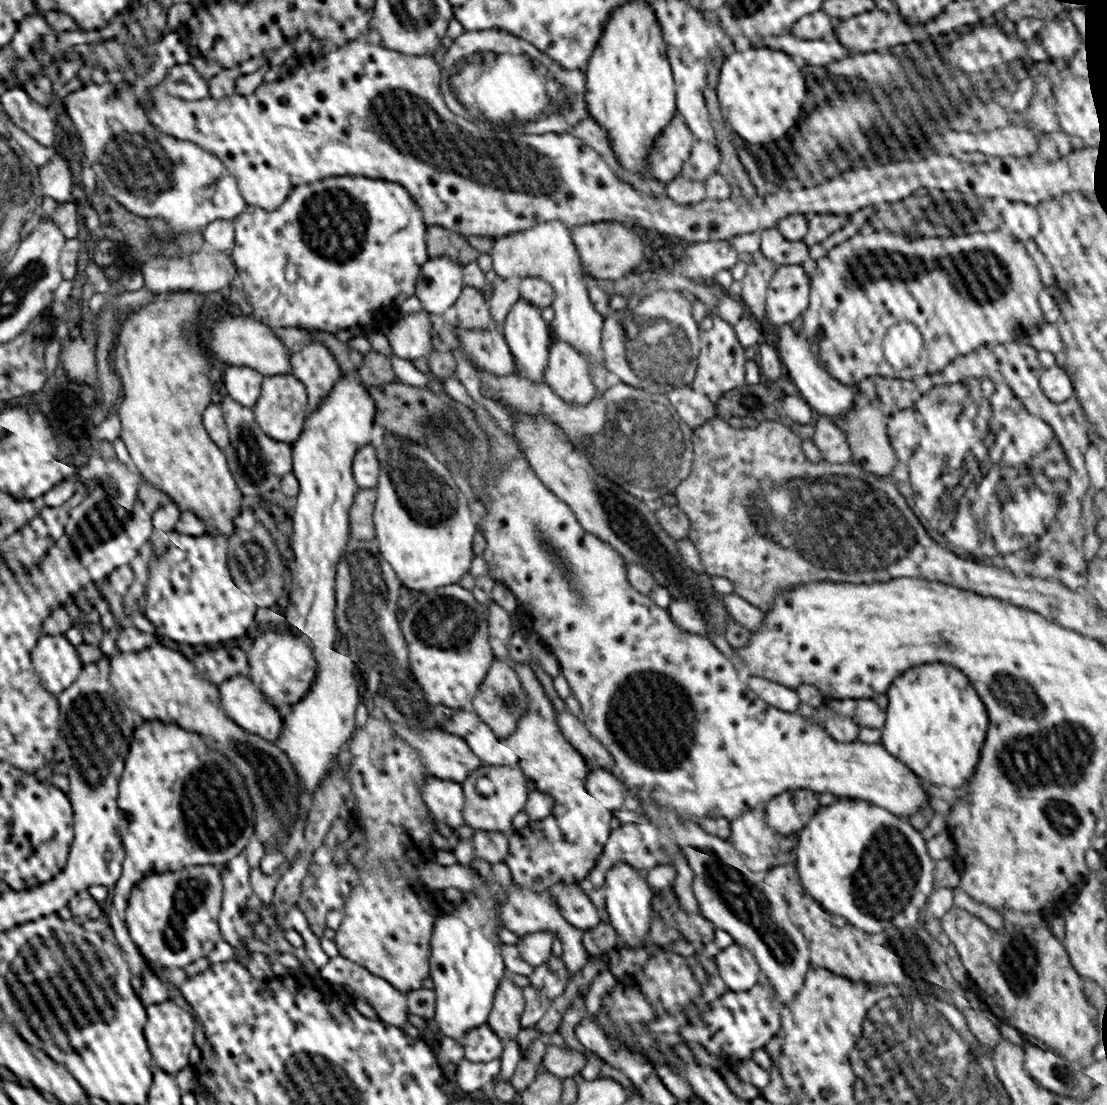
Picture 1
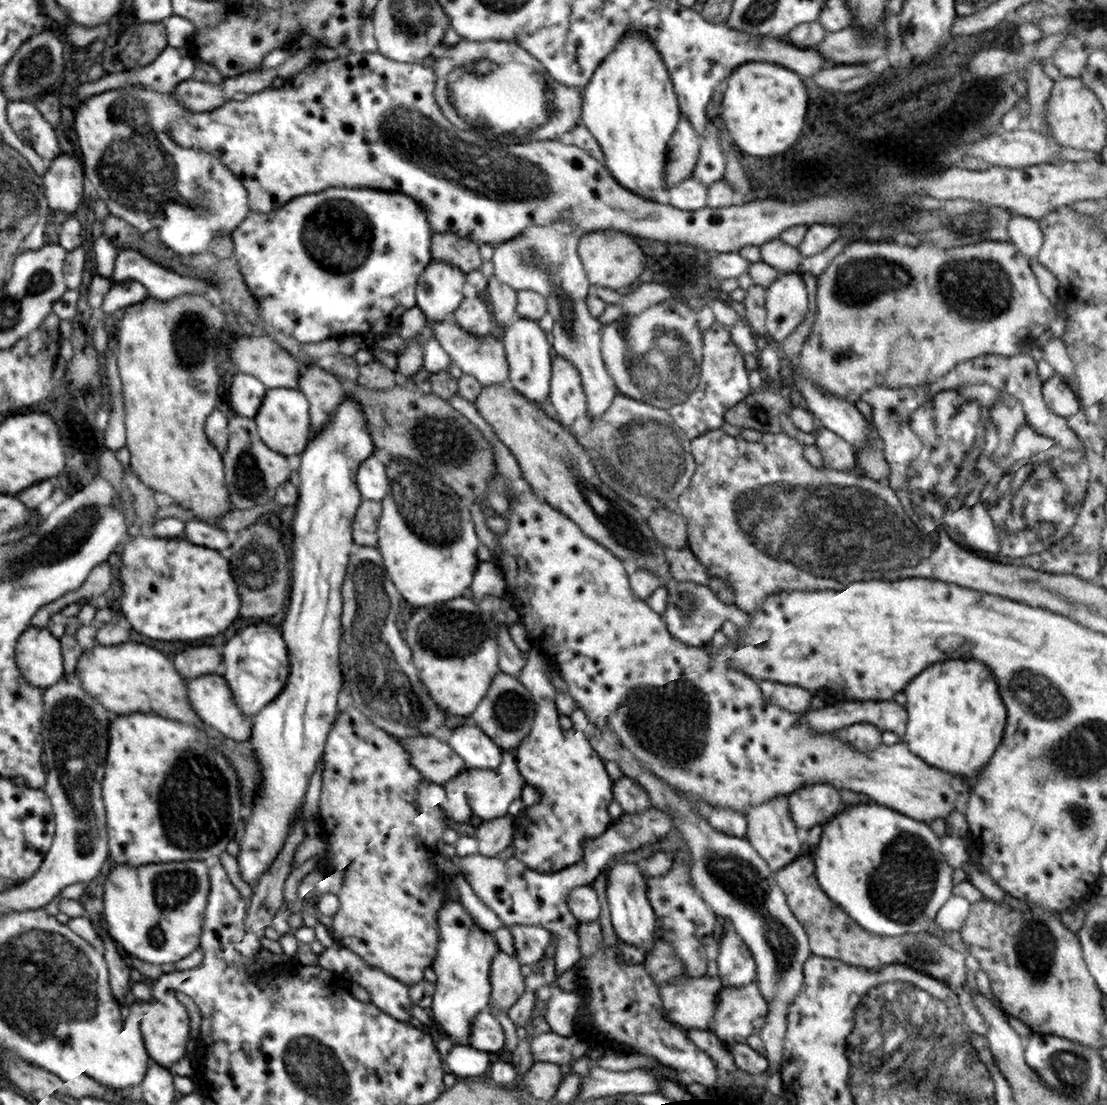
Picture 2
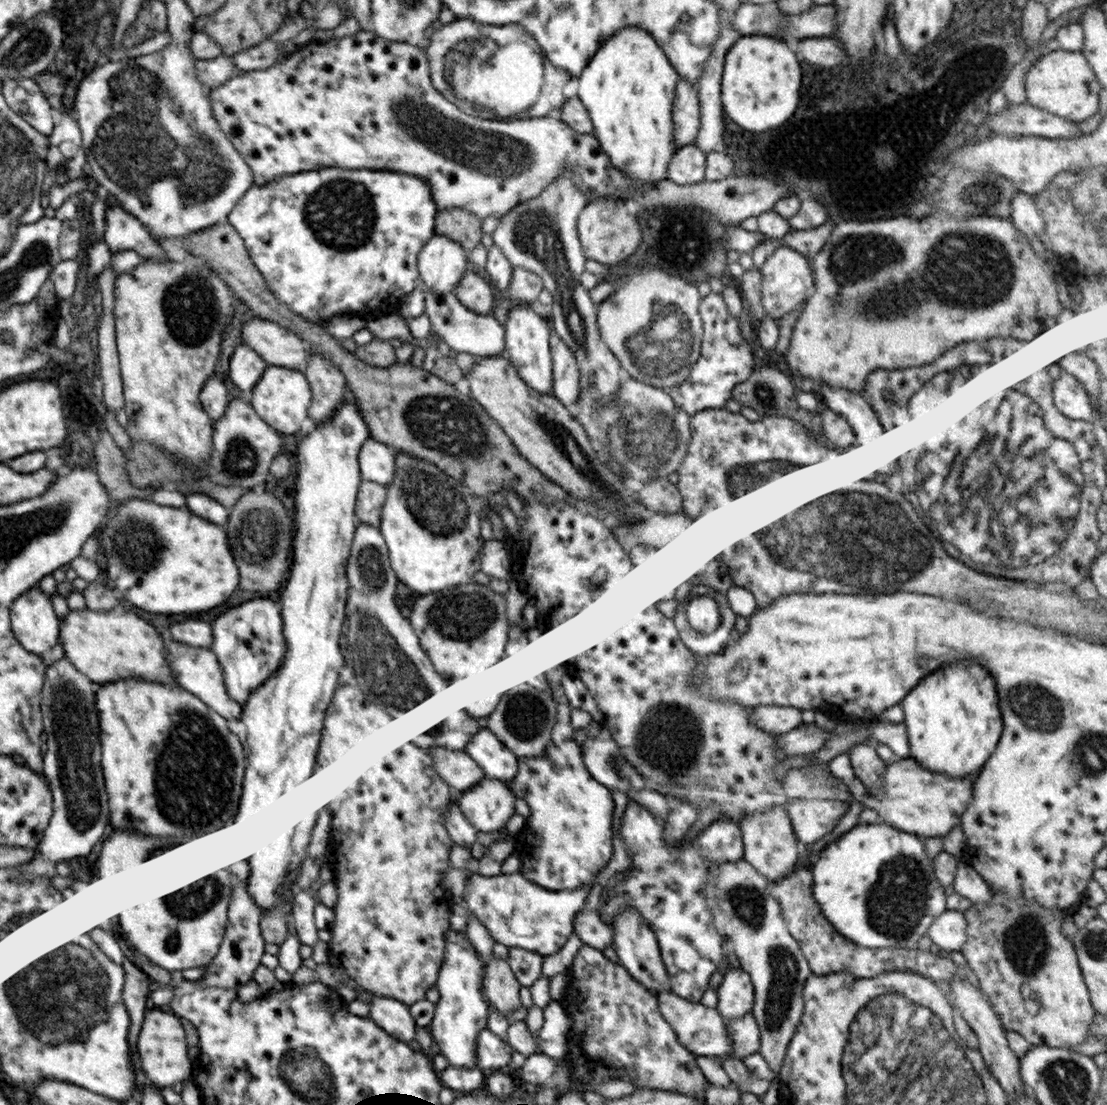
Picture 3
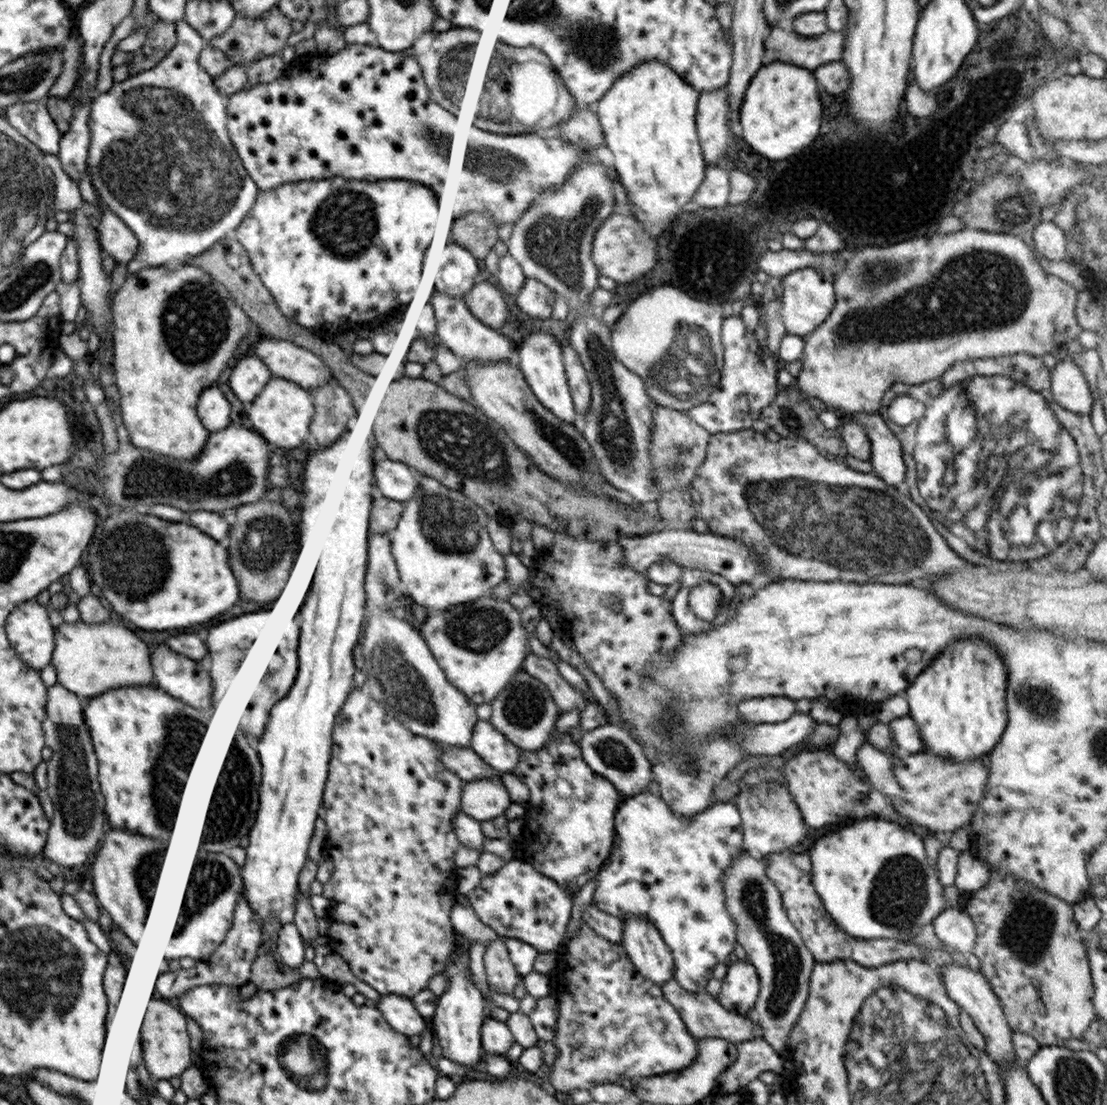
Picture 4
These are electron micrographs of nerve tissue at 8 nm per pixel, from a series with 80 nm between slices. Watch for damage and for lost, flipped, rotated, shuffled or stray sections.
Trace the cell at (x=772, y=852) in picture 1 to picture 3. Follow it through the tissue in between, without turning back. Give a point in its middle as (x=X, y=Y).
(x=770, y=844)

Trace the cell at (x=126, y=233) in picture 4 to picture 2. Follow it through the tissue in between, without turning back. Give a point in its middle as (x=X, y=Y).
(x=163, y=284)

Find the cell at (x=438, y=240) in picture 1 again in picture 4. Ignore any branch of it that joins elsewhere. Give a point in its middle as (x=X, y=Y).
(x=478, y=232)

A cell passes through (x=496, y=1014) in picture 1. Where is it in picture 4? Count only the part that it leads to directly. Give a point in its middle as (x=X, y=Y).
(x=502, y=975)

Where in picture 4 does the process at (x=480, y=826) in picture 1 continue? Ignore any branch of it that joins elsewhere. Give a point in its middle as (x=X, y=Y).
(x=483, y=799)

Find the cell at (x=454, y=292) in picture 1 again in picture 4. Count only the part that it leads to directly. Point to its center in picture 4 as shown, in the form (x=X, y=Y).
(x=455, y=271)

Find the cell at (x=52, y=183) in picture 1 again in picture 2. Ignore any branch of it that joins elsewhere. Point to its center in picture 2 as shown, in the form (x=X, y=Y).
(x=64, y=183)

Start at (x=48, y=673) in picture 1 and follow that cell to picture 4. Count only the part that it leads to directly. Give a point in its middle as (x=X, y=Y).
(x=29, y=630)

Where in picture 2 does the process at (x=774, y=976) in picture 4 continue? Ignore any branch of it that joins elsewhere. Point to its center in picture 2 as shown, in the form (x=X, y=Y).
(x=733, y=881)

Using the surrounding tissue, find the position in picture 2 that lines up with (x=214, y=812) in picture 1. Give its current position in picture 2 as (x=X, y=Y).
(x=196, y=811)

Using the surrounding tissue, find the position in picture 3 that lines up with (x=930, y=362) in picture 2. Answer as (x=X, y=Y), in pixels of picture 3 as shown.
(x=931, y=344)

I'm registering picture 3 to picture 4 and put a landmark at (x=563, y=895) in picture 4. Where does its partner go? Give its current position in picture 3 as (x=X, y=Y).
(x=562, y=908)

